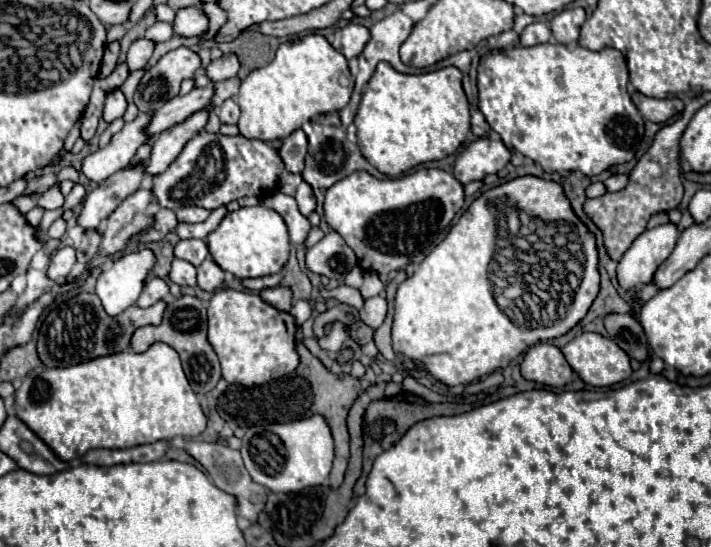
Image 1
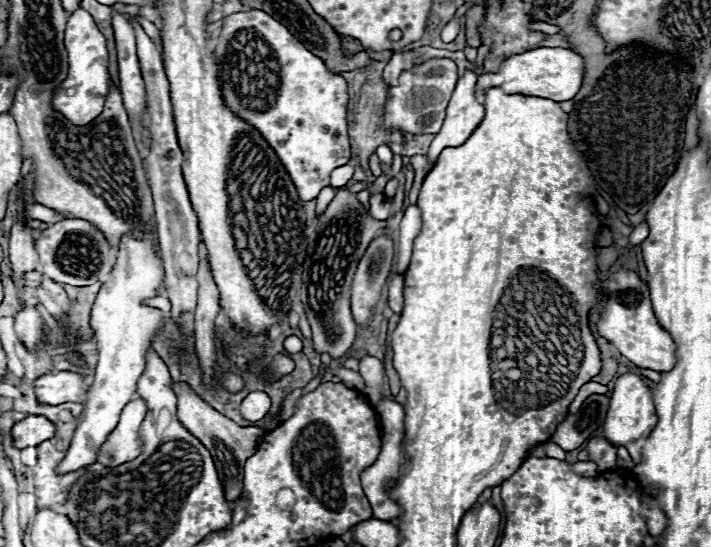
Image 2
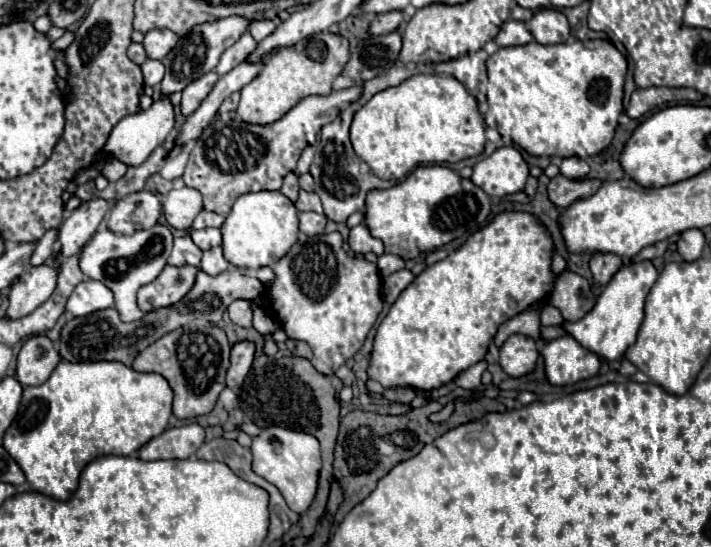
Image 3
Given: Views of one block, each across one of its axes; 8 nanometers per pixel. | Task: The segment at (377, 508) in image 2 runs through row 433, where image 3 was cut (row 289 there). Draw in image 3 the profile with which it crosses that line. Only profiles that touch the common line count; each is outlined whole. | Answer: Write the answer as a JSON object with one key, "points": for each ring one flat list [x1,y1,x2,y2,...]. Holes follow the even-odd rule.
{"points":[[398,270,398,272,394,272,394,274,390,274,390,276,386,276,384,278,384,286,382,286,382,294,384,294,384,300,388,302,388,304,394,304,396,302,396,298,398,298,398,294,412,282,412,272,410,270]]}

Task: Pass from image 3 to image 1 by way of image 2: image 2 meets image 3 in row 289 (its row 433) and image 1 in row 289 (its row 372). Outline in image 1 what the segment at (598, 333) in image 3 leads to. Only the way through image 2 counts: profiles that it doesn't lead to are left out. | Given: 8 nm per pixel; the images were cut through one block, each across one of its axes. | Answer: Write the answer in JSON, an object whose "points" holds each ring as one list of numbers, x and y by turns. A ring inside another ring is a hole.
{"points":[[676,224,644,230,618,262,618,284,626,290,634,290,638,284,650,284,658,266,672,254,678,234]]}

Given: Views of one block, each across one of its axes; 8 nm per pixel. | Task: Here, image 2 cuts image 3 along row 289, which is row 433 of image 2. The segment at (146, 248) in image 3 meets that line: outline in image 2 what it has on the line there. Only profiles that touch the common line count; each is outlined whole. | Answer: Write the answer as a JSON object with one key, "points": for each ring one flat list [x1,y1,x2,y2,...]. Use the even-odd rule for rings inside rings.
{"points":[[142,398,132,400,120,412,120,420,116,428,106,436,106,442,100,446,96,454,96,462,106,468,116,468,140,456,142,442,138,436,140,424,146,416,146,402]]}

